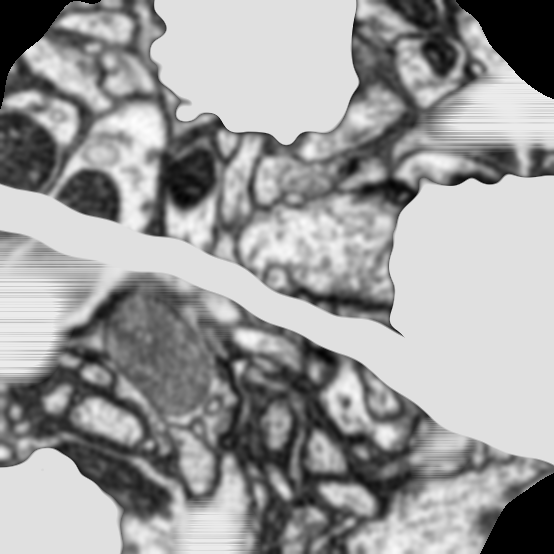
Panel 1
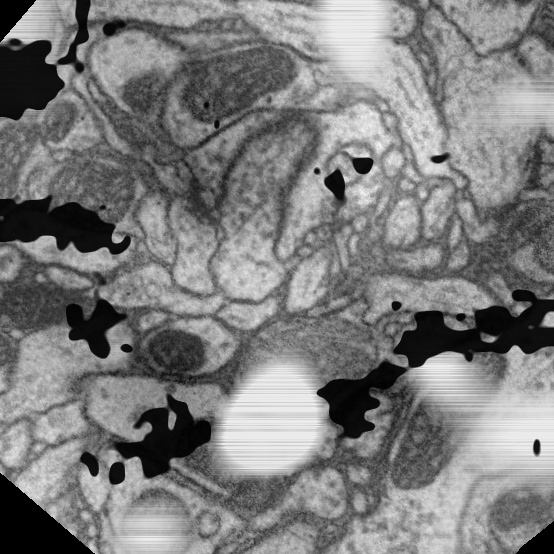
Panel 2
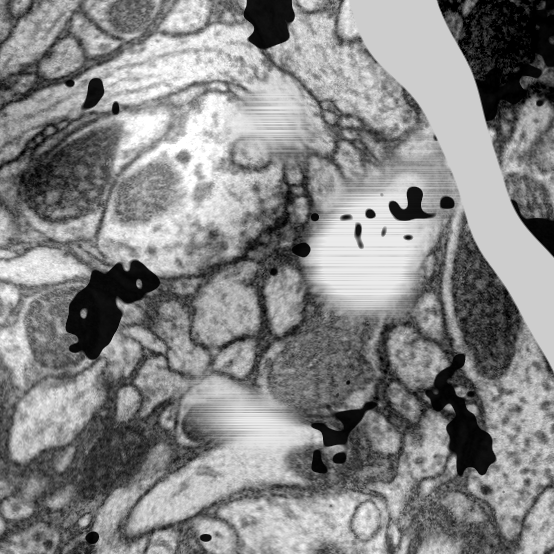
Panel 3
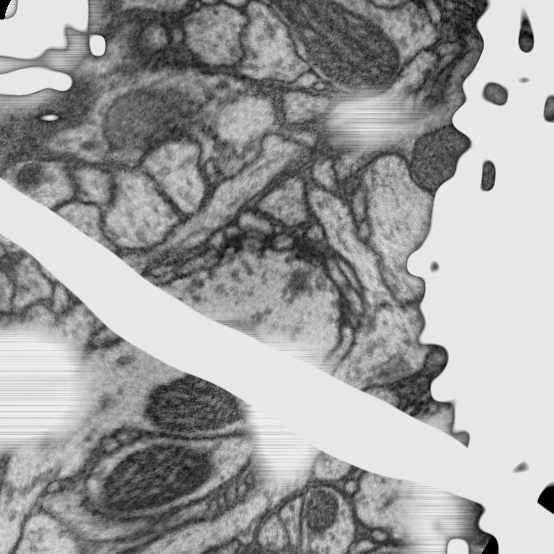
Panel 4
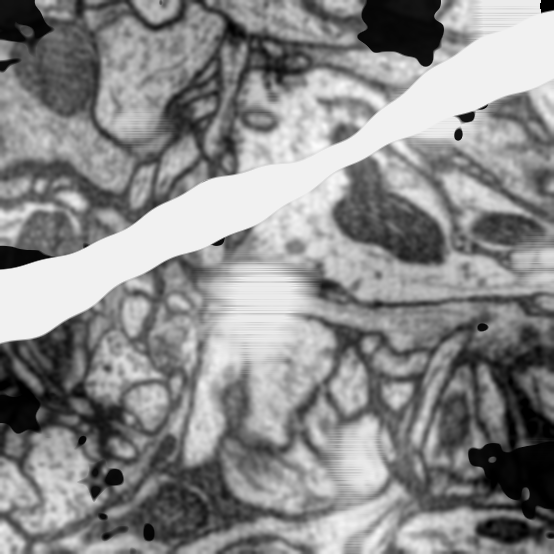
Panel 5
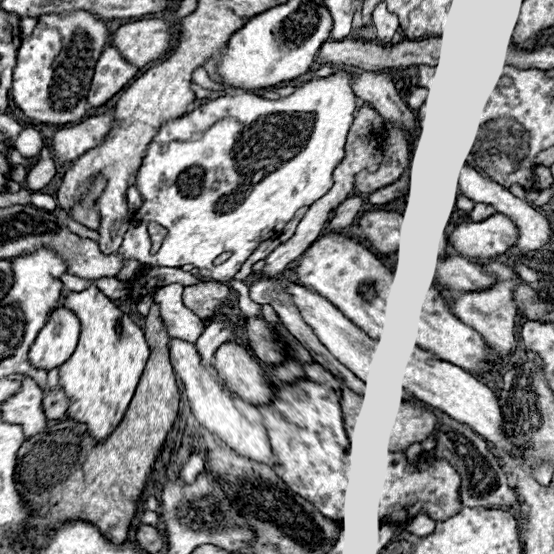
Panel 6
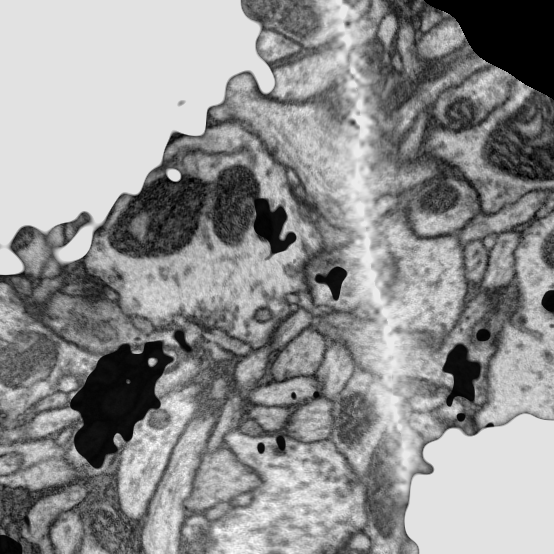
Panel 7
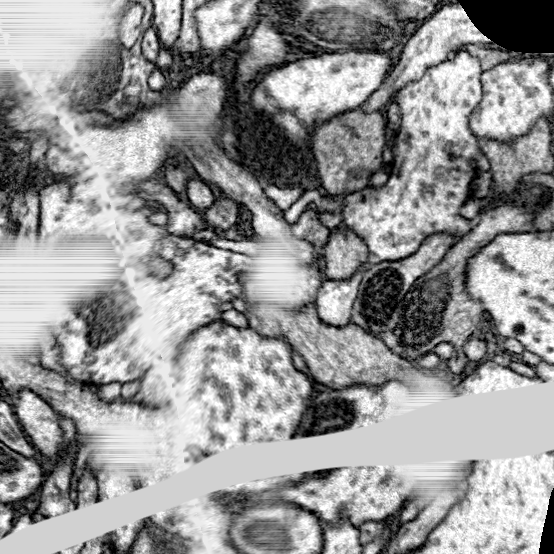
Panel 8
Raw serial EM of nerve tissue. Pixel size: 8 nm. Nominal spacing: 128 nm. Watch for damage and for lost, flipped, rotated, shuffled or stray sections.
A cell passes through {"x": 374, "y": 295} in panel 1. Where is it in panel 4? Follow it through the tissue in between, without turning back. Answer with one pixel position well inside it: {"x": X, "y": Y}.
{"x": 140, "y": 214}

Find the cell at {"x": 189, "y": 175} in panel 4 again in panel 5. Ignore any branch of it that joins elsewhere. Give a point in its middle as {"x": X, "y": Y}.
{"x": 220, "y": 362}

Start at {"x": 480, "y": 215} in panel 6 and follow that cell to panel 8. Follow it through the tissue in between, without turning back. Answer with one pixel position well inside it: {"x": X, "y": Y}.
{"x": 151, "y": 44}

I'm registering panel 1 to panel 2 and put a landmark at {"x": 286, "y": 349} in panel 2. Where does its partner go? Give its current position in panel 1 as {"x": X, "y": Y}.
{"x": 172, "y": 324}

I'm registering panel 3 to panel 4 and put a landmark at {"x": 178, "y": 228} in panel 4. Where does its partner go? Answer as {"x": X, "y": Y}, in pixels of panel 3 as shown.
{"x": 247, "y": 296}

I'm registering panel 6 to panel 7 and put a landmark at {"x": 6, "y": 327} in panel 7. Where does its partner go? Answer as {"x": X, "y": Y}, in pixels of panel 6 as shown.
{"x": 493, "y": 105}

